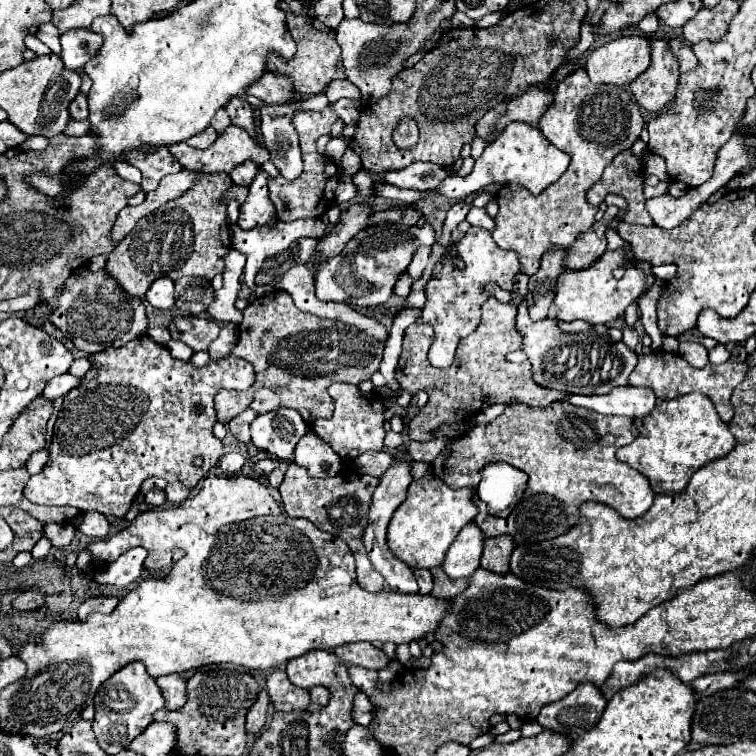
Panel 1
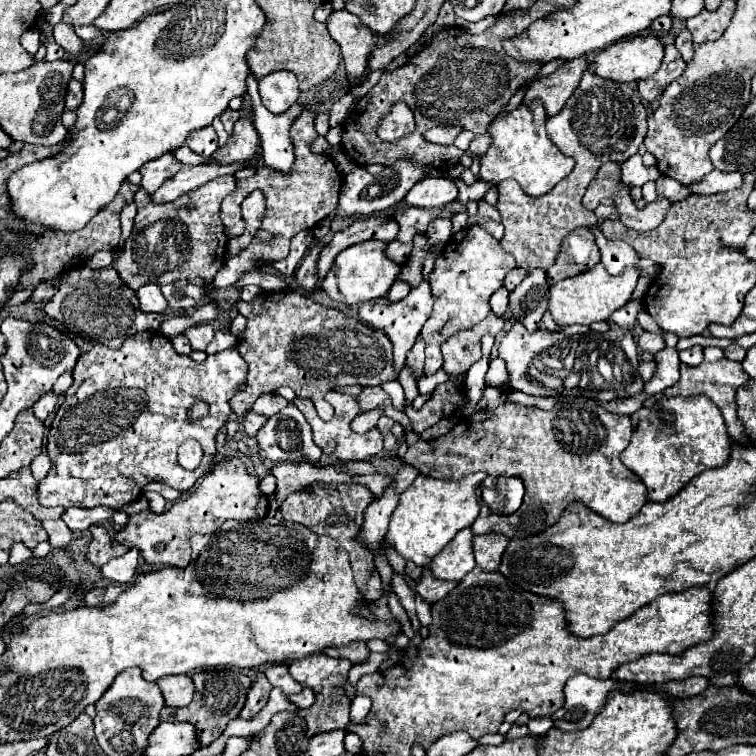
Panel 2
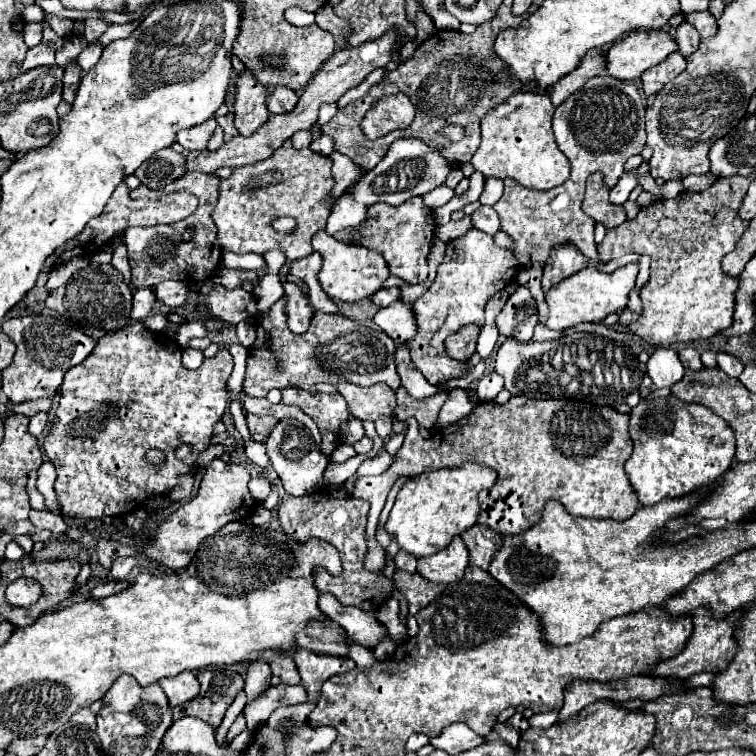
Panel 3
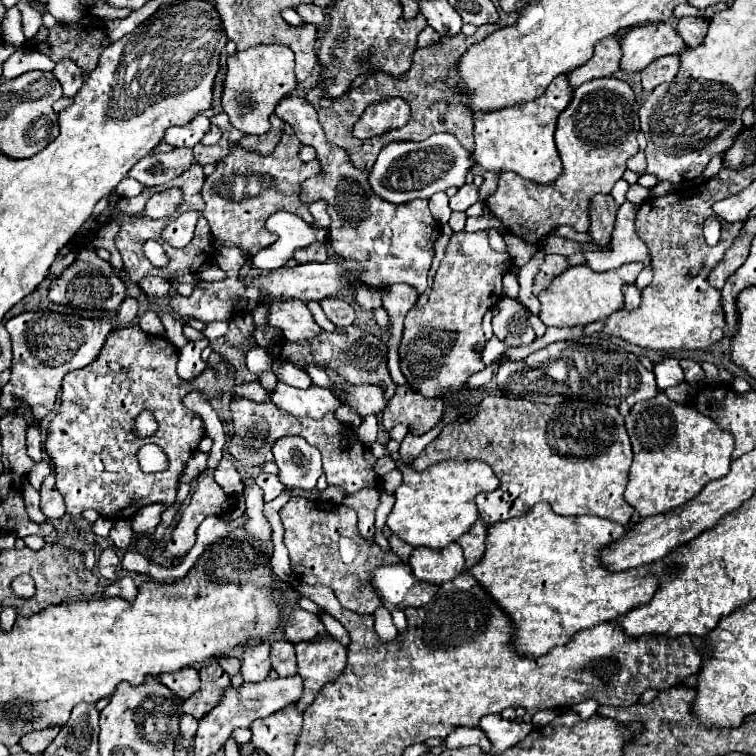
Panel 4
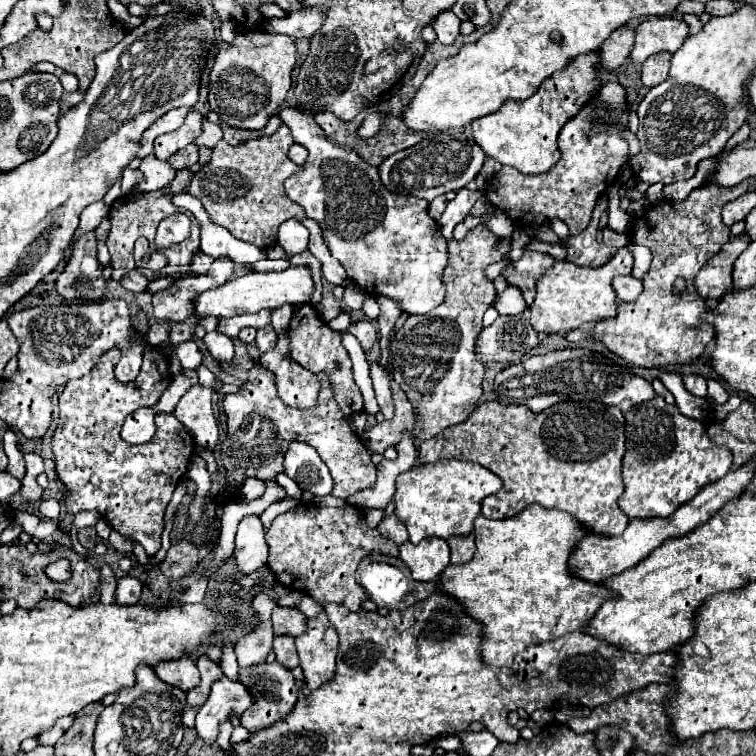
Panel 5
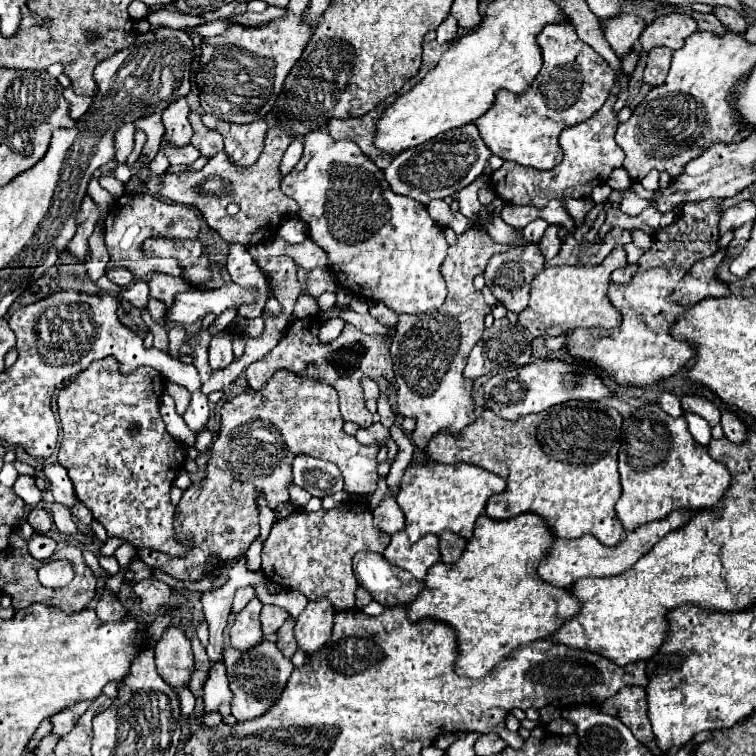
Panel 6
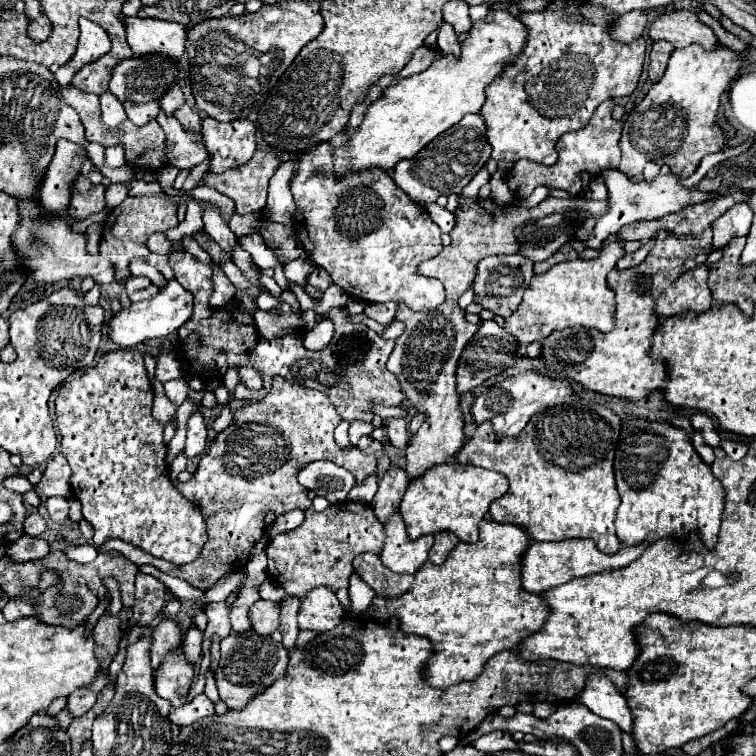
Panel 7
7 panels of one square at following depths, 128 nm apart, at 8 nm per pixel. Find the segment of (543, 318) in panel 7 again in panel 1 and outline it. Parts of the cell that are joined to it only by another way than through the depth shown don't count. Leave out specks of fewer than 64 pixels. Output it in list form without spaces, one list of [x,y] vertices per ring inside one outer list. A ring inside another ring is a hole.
[[[624,248],[616,250],[606,250],[594,264],[582,270],[570,270],[560,274],[560,280],[556,284],[556,318],[570,322],[570,320],[586,320],[590,324],[606,324],[612,320],[618,320],[624,316],[626,308],[636,302],[638,296],[646,290],[646,276],[644,272],[636,270],[628,258]],[[616,268],[626,268],[624,276],[618,280],[614,278]]]

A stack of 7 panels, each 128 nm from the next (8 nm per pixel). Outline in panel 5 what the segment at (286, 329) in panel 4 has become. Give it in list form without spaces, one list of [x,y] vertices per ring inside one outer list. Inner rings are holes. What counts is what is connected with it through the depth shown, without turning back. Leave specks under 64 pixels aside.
[[[302,306],[296,308],[296,314],[290,320],[290,330],[288,330],[288,338],[290,338],[290,352],[292,352],[292,360],[298,362],[300,366],[316,372],[316,374],[326,374],[328,382],[334,390],[334,398],[342,410],[342,414],[350,416],[354,412],[362,412],[364,402],[362,402],[362,394],[352,378],[352,362],[350,356],[346,352],[346,348],[342,346],[340,334],[330,330],[328,324],[324,324],[310,306]]]

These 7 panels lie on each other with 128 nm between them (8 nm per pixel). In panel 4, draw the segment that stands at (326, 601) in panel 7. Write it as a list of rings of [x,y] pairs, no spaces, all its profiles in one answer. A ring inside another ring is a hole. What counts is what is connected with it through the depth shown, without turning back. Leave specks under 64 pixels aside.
[[[334,638],[314,640],[314,642],[300,642],[300,644],[296,644],[296,656],[298,656],[298,674],[304,680],[304,696],[300,698],[296,708],[300,712],[304,712],[314,702],[318,690],[326,682],[336,680],[336,676],[340,676],[340,672],[344,672],[344,668],[346,668],[346,648],[342,644],[338,644]]]

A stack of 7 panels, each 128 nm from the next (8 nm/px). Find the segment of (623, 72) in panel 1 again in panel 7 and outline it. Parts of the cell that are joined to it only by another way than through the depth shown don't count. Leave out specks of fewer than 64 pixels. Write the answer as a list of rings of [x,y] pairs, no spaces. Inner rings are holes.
[[[674,10],[658,16],[650,26],[650,38],[652,42],[668,40],[674,48],[686,48],[694,42],[704,48],[714,48],[718,44],[712,30],[690,10]]]

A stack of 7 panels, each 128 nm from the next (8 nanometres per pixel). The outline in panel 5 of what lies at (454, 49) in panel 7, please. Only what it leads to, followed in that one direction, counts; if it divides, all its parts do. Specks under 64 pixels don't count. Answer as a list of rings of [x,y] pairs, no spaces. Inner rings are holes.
[[[452,10],[440,12],[440,14],[434,18],[432,28],[436,30],[438,40],[440,40],[442,44],[452,44],[452,42],[460,36],[460,20],[458,20],[458,16],[456,16]]]

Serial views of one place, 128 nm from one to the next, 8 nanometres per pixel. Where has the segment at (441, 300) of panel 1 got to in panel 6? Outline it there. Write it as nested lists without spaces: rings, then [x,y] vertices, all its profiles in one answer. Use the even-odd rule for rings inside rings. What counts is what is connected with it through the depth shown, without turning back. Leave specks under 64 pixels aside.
[[[470,228],[458,236],[458,242],[448,250],[442,264],[442,276],[448,284],[446,302],[438,312],[426,316],[398,316],[396,334],[390,344],[394,360],[394,378],[398,390],[398,412],[416,420],[412,442],[418,448],[426,448],[428,440],[442,428],[450,428],[458,434],[464,426],[476,420],[476,404],[472,398],[472,380],[464,378],[464,364],[476,340],[484,332],[484,316],[490,314],[482,292],[472,284],[474,276],[484,272],[488,260],[494,254],[506,252],[506,244],[498,244],[482,228]]]

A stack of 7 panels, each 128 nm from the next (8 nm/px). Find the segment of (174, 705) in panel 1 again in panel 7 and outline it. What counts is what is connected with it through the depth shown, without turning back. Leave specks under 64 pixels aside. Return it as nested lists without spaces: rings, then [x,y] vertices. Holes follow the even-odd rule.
[[[164,618],[152,632],[154,642],[152,642],[152,668],[158,670],[166,658],[166,654],[182,648],[184,642],[184,632],[172,618]]]

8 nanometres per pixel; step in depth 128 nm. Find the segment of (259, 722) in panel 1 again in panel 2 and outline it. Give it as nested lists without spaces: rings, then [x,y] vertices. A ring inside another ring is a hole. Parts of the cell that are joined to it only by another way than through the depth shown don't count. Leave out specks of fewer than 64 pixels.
[[[264,674],[258,676],[258,680],[252,684],[252,688],[248,690],[248,698],[246,698],[246,704],[240,712],[242,718],[254,718],[268,702],[268,694],[270,694],[270,688],[268,686],[268,680],[264,678]]]

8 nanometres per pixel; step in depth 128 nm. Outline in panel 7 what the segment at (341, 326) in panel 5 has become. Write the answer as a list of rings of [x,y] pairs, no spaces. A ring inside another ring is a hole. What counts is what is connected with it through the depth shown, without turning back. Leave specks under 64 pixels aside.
[[[326,318],[320,324],[316,324],[316,328],[306,332],[304,344],[308,350],[320,350],[320,348],[328,346],[332,336],[334,336],[334,322],[330,318]]]

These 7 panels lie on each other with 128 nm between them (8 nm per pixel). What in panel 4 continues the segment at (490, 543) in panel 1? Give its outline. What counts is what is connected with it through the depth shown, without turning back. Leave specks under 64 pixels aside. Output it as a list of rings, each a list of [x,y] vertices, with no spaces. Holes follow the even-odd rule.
[[[480,520],[470,528],[468,534],[460,536],[458,544],[464,550],[464,558],[466,558],[466,570],[470,570],[472,566],[476,566],[486,552],[486,536],[488,536],[488,528],[484,524],[480,524]]]

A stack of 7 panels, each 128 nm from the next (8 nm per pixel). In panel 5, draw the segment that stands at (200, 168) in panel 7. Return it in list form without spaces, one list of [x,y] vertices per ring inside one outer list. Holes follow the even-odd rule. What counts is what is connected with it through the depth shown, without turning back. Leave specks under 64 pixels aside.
[[[204,120],[204,132],[196,138],[196,146],[208,146],[214,148],[222,140],[222,128],[218,124],[212,124]]]

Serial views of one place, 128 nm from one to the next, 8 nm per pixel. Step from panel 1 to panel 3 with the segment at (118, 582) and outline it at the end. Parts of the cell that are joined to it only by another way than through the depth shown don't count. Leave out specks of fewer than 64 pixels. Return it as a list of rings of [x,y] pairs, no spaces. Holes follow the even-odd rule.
[[[118,558],[118,560],[114,560],[110,574],[114,580],[124,580],[134,566],[136,566],[136,558]]]

